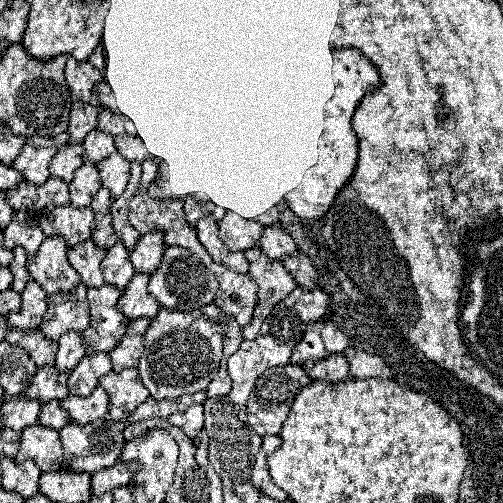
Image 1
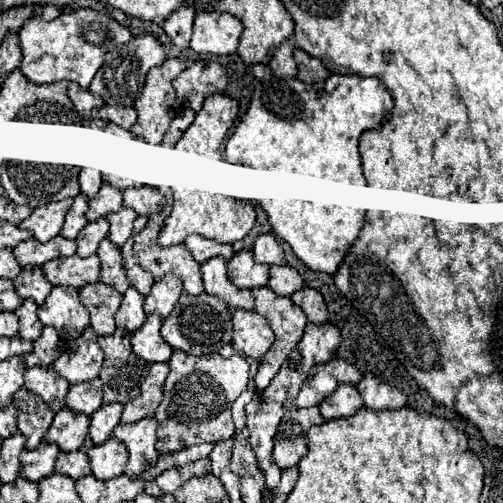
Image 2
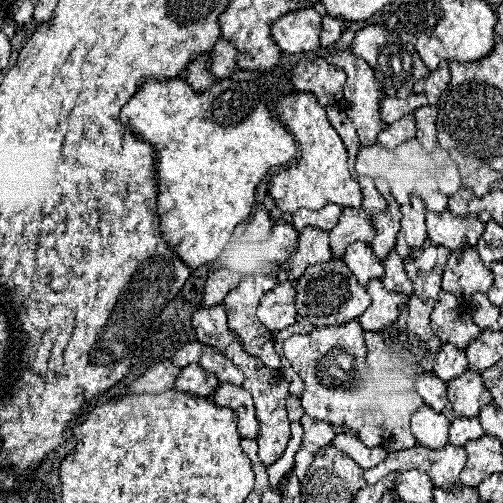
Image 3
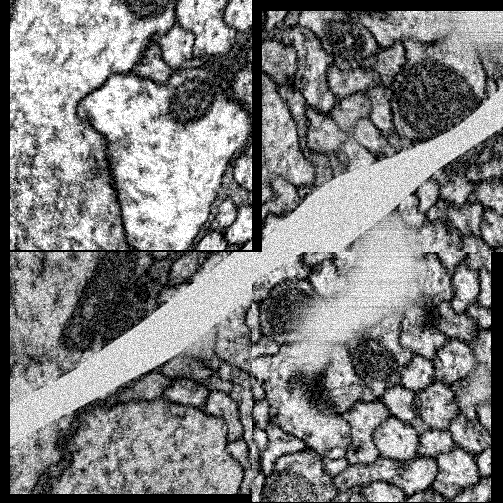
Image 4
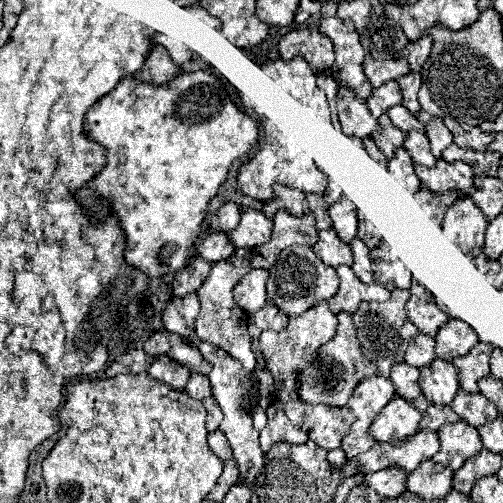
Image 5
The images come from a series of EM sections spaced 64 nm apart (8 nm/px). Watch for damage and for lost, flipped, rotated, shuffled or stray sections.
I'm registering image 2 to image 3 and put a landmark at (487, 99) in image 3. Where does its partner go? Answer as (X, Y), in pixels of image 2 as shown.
(32, 111)

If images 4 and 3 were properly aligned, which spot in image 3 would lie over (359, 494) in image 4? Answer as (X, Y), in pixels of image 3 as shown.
(391, 485)

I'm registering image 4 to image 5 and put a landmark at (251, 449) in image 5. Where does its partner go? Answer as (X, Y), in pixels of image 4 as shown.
(252, 460)

